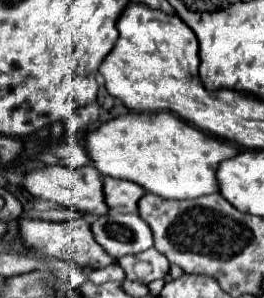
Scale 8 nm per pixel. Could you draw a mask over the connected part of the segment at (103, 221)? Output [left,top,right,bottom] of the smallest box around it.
[91,213,153,259]

